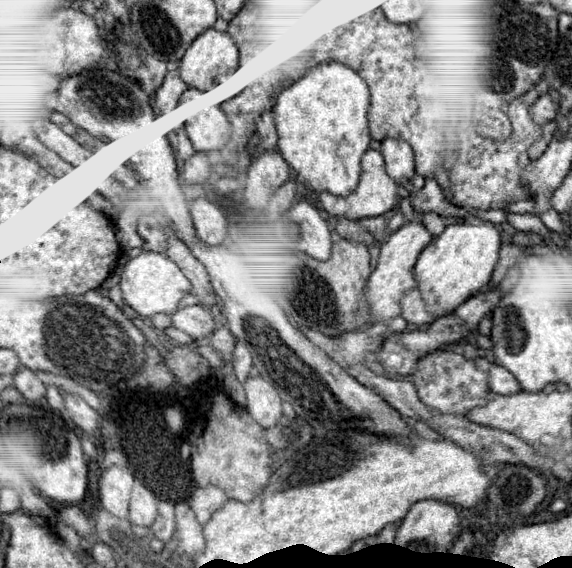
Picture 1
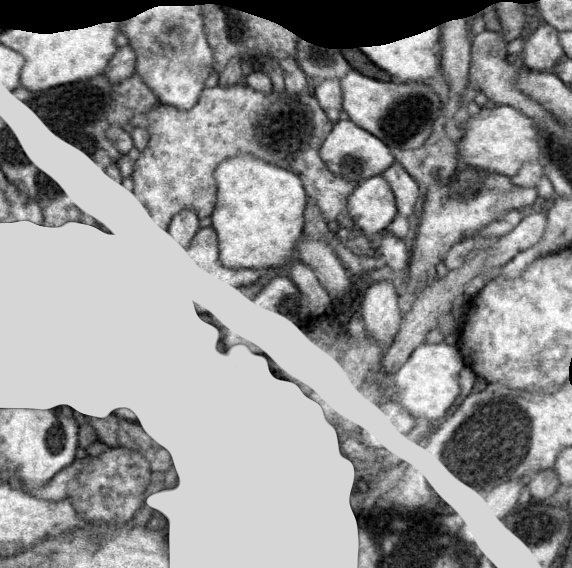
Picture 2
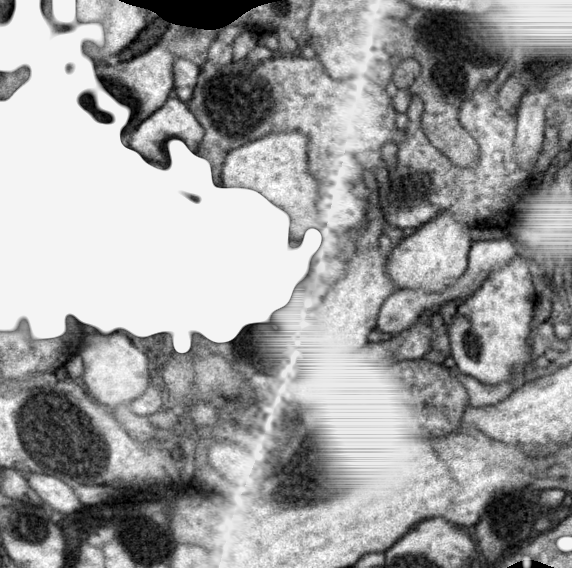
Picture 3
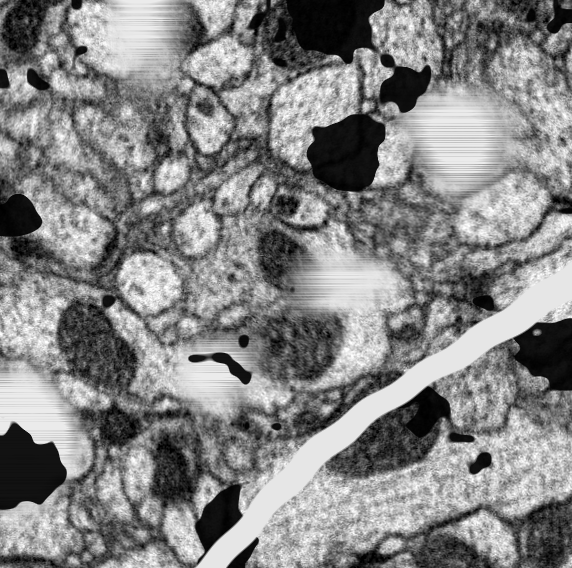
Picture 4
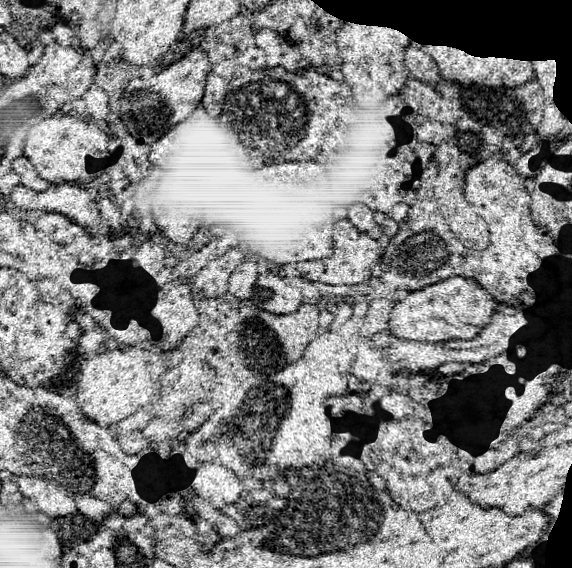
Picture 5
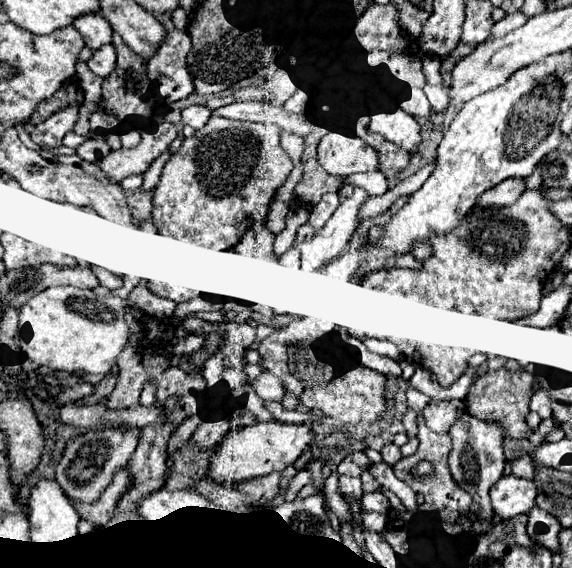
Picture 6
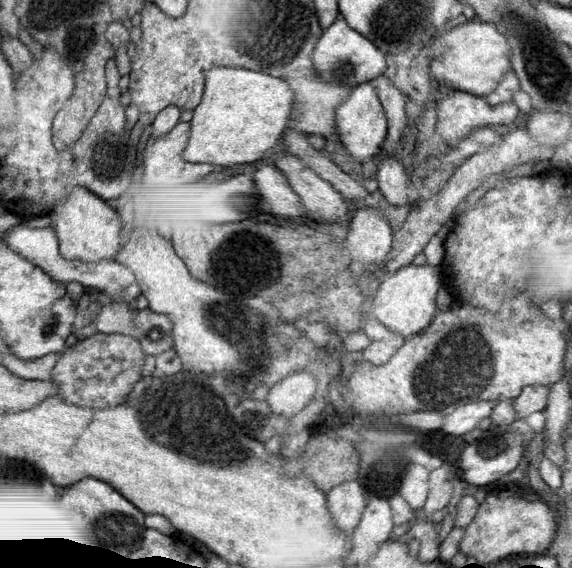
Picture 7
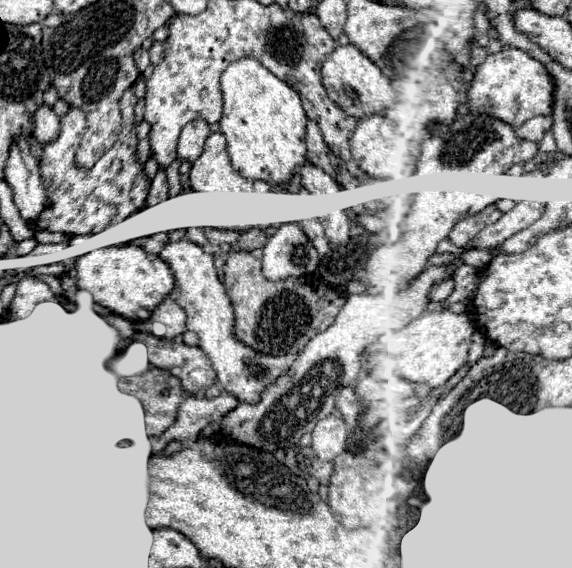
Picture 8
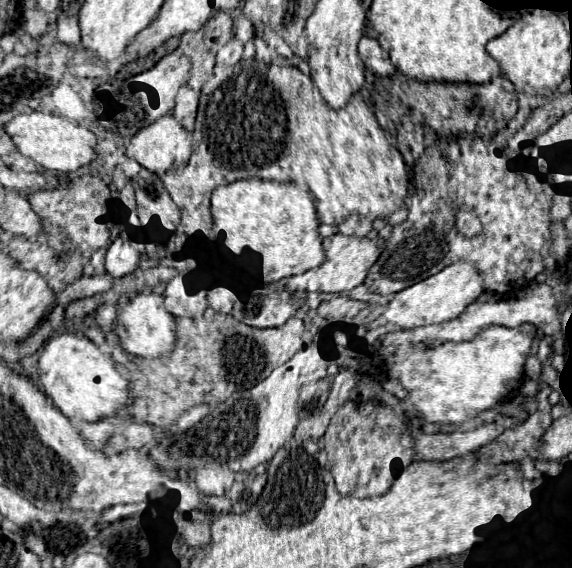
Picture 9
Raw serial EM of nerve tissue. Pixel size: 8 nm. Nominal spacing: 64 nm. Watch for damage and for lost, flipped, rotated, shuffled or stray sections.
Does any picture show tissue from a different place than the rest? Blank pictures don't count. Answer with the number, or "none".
6

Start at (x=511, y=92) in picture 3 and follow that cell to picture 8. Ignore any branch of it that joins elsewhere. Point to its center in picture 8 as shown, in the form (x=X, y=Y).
(x=45, y=128)

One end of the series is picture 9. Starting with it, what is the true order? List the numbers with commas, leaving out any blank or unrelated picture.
9, 4, 5, 7, 3, 2, 8, 1

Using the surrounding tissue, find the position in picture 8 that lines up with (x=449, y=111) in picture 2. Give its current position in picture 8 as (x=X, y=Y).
(x=449, y=54)

